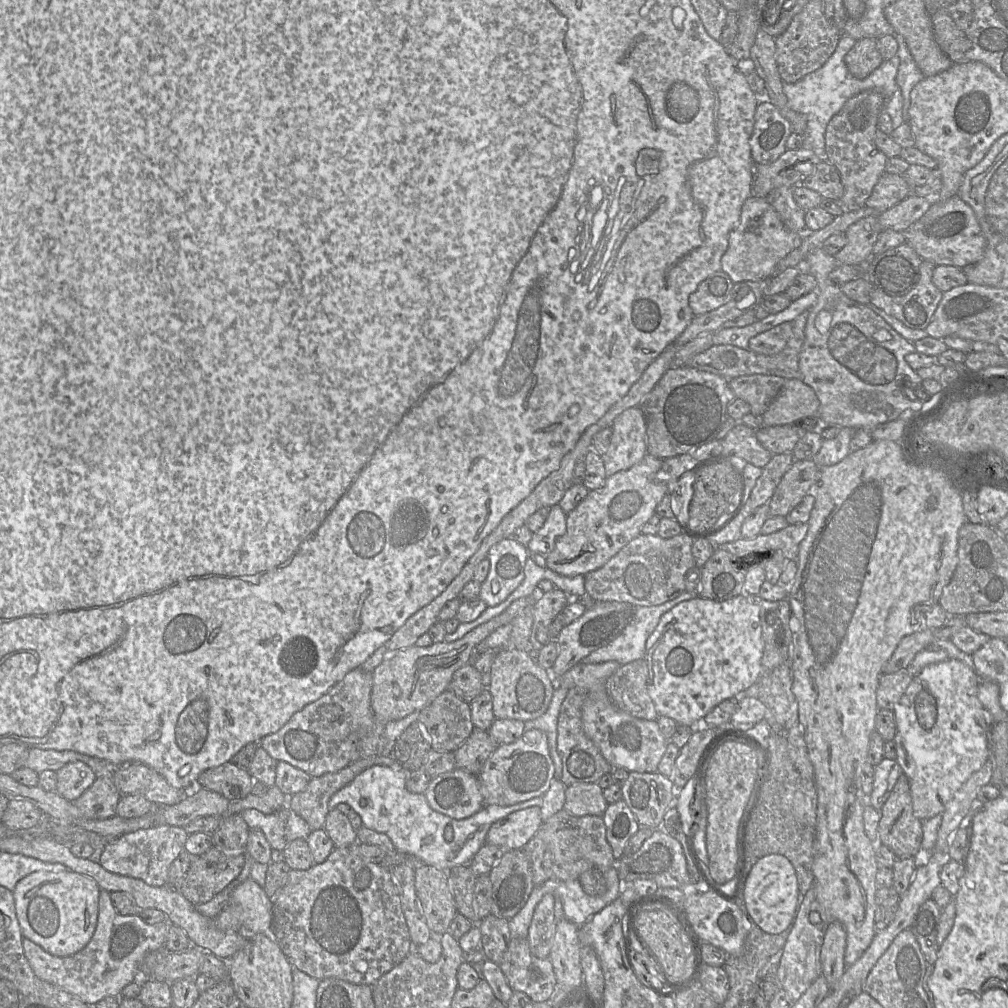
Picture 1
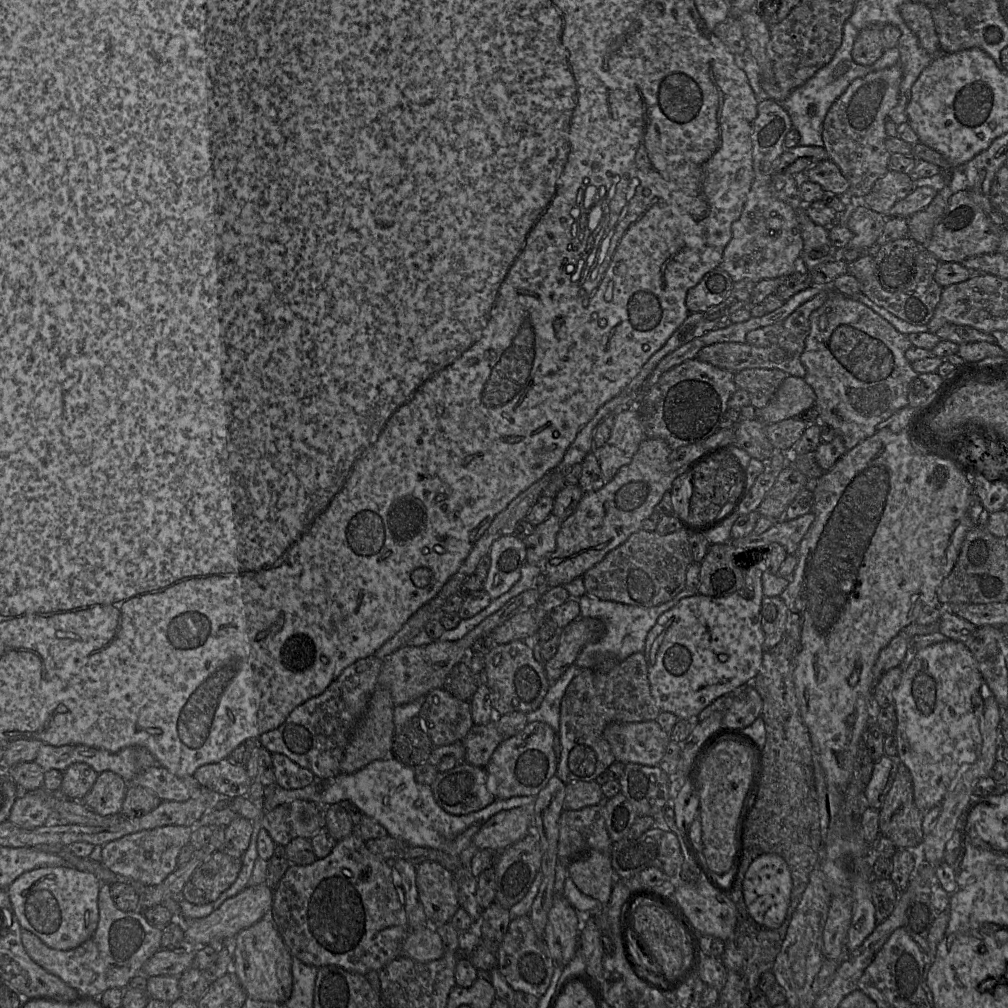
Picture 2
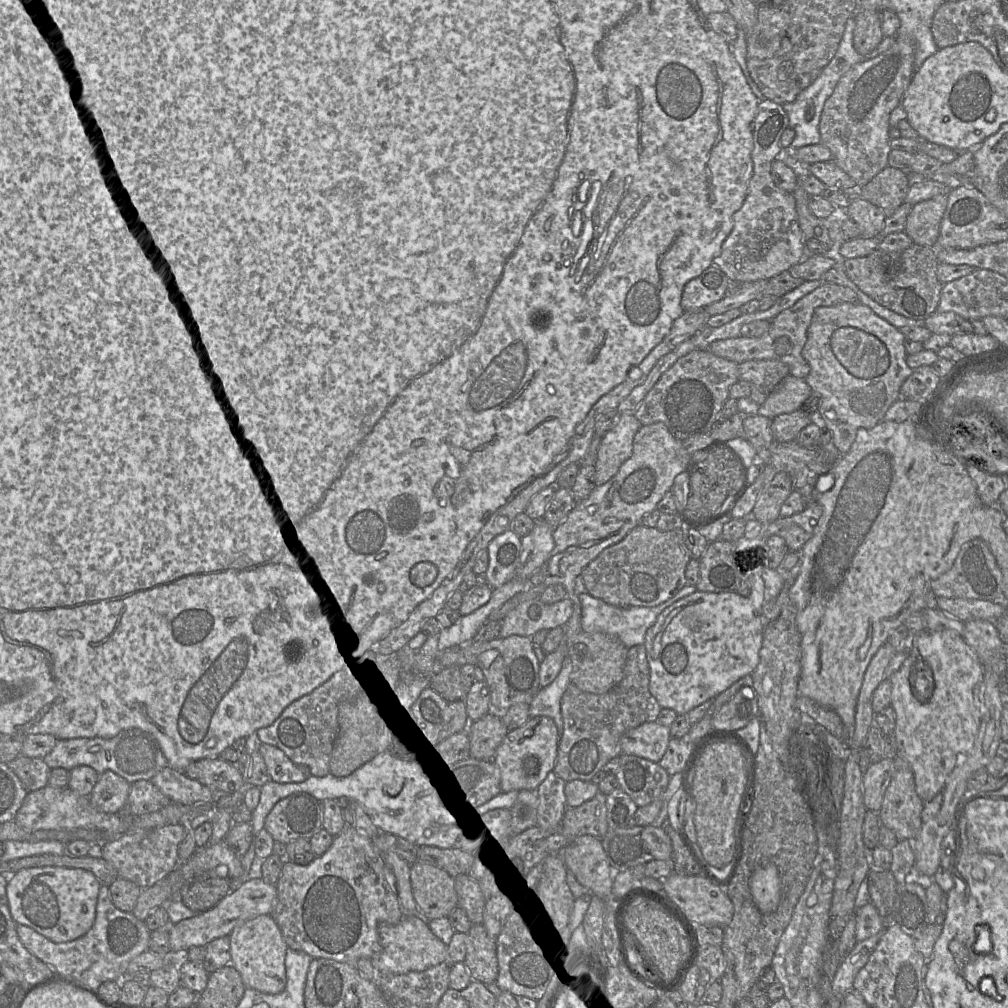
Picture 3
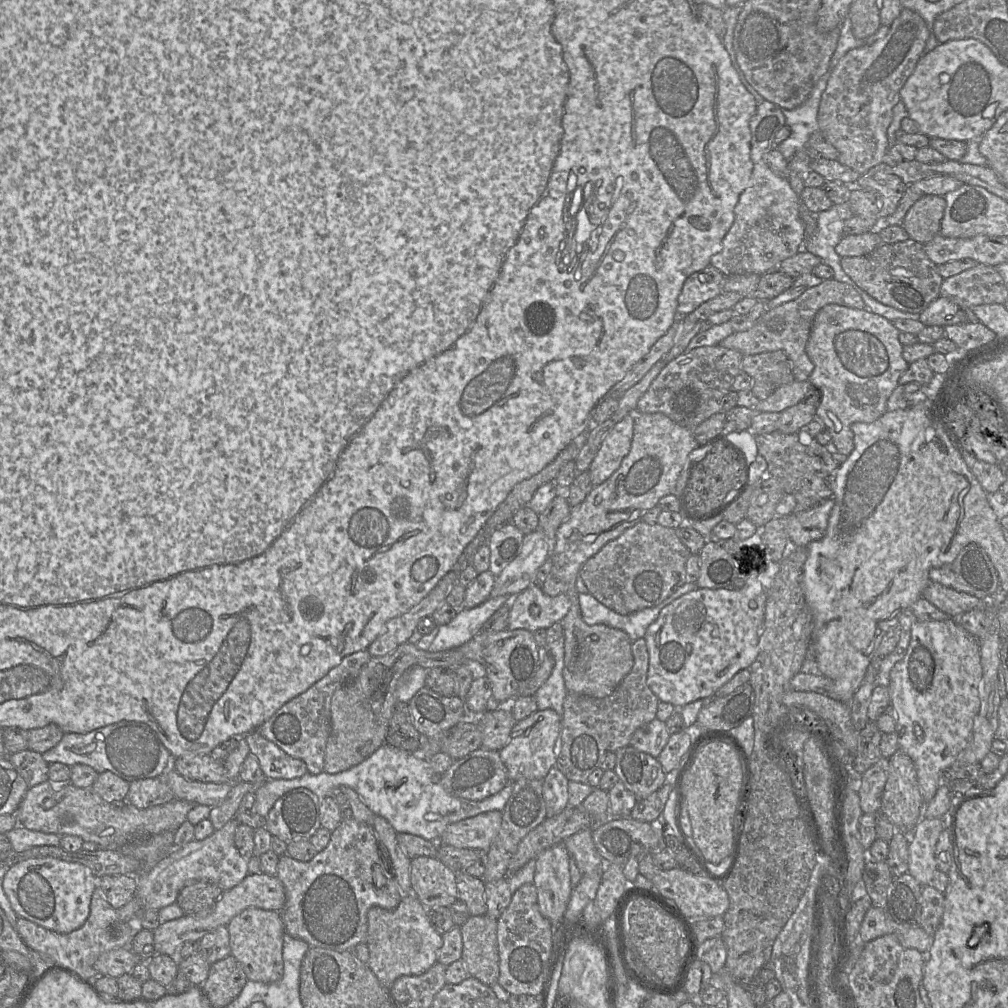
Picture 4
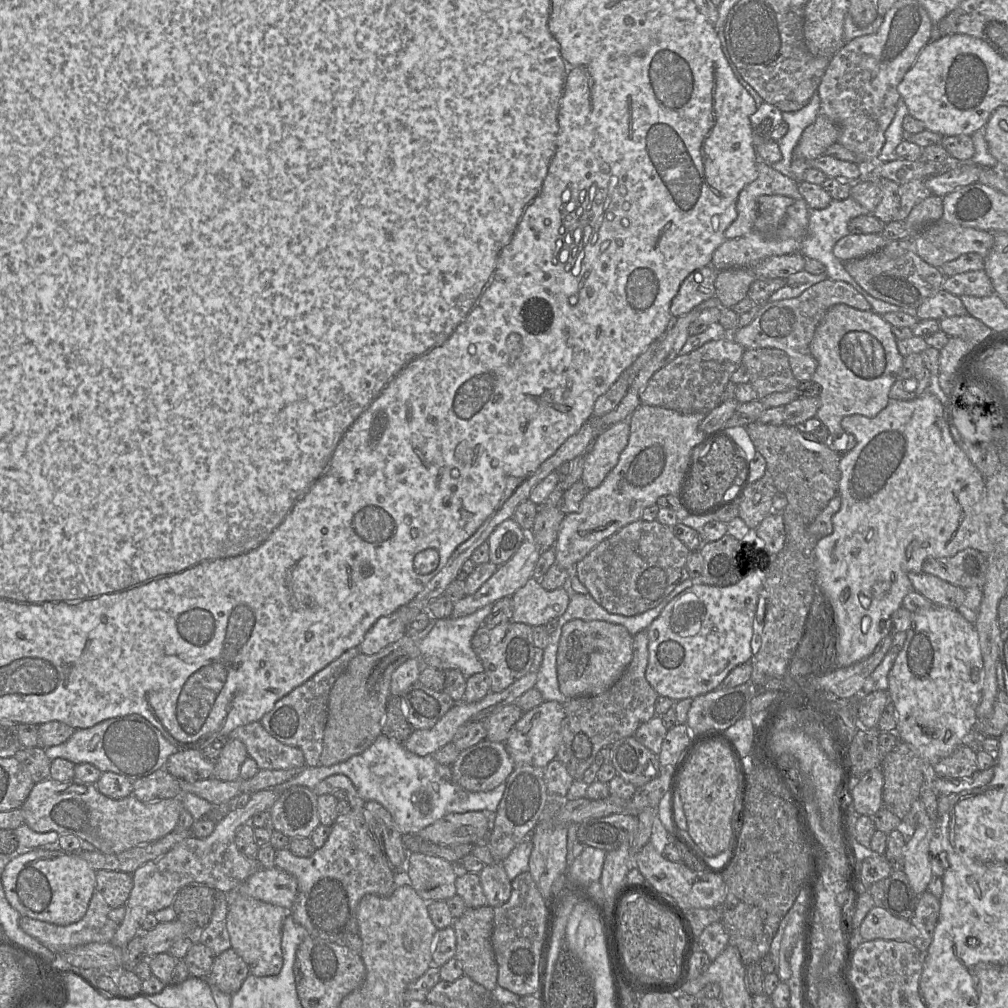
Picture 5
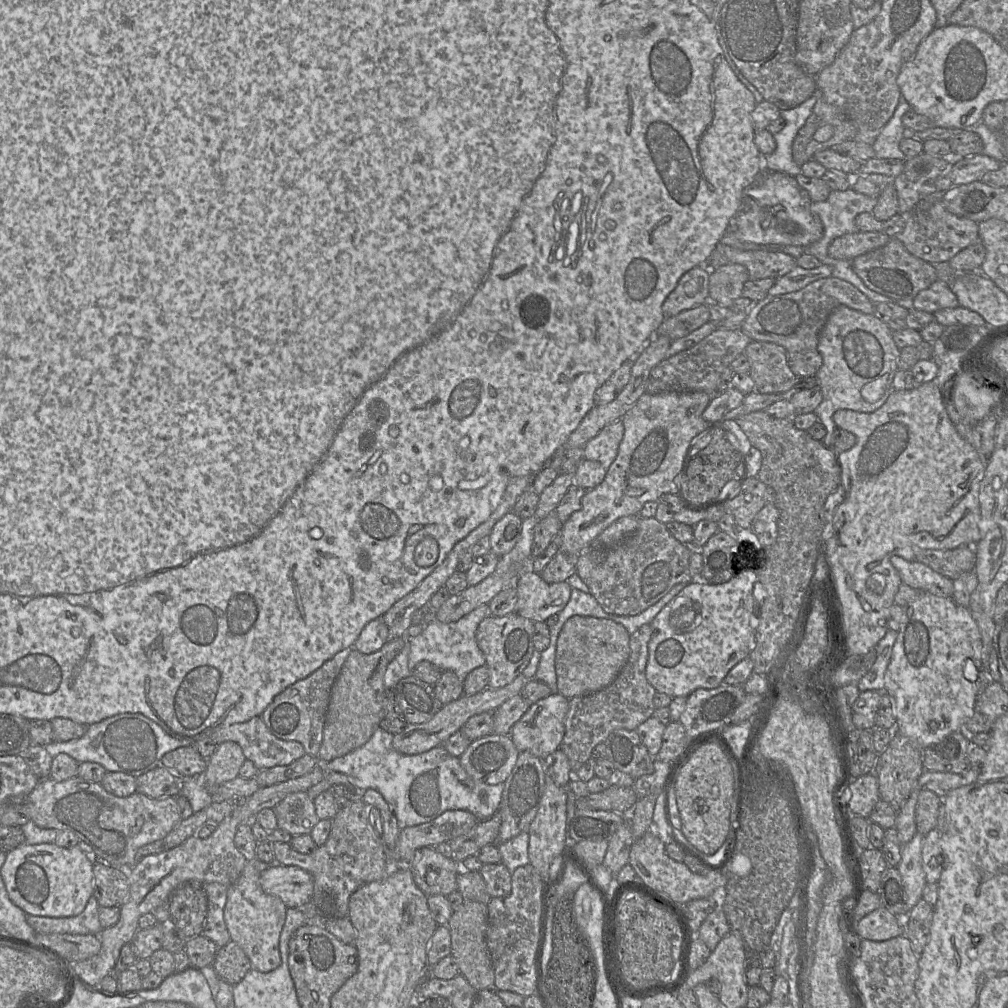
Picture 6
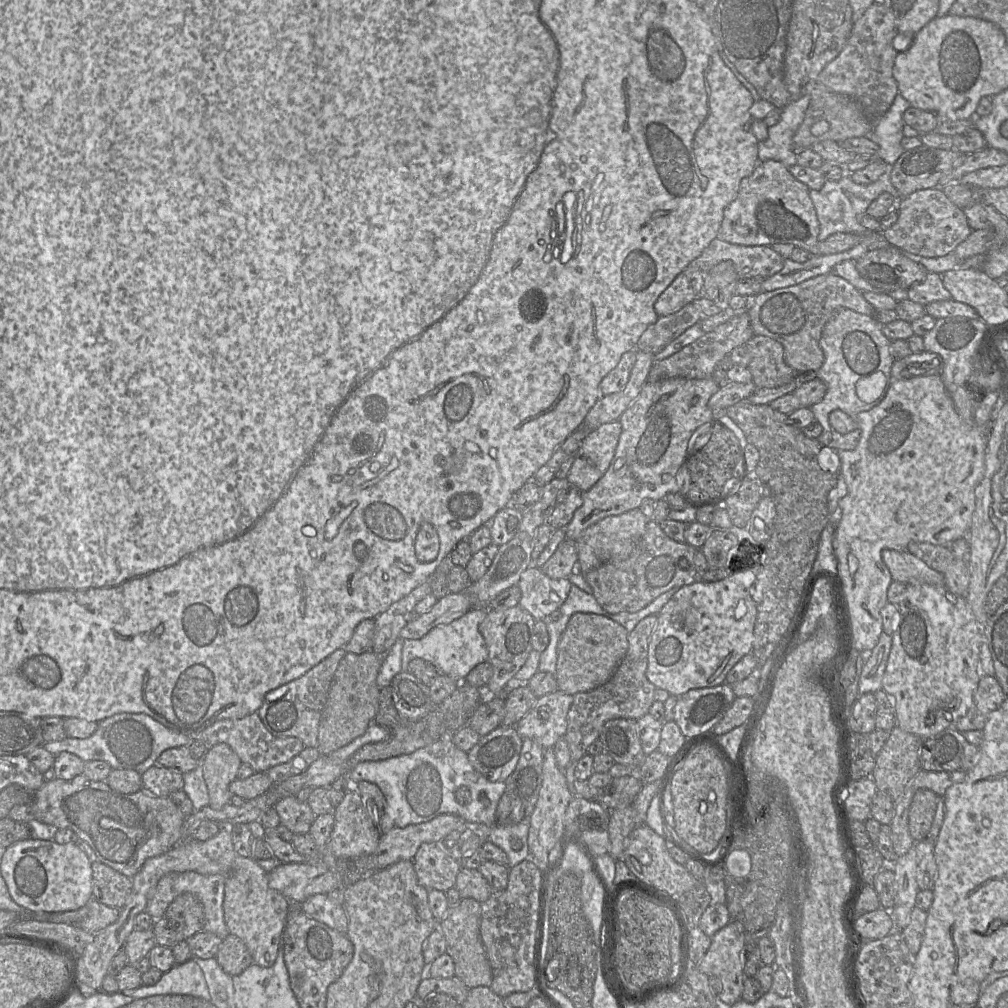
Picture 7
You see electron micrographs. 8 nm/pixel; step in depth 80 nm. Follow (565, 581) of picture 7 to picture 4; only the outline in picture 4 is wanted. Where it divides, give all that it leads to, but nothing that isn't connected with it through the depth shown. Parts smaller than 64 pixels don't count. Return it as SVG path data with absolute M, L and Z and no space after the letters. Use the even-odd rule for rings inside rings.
M533 583L511 600L507 629L525 629L532 633L538 629L548 629L563 620L570 606L566 594L552 597Z

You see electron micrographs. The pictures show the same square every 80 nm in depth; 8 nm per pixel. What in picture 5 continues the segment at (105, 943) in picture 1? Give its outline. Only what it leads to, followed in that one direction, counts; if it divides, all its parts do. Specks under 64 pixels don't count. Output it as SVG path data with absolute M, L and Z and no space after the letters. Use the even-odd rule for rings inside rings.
M95 891L89 902L86 914L78 922L66 926L59 926L32 919L30 917L21 916L19 925L25 933L37 939L51 952L57 954L92 942L111 943L118 928L118 924L108 917L110 910L111 907L108 906L101 894Z

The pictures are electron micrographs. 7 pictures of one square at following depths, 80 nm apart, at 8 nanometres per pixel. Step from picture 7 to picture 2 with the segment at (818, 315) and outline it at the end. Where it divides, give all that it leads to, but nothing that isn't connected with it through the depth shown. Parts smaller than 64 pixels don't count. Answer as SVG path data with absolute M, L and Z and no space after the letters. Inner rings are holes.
M832 287L824 288L816 296L800 305L782 322L782 331L777 341L769 346L758 347L747 342L721 342L704 346L696 358L733 373L751 368L779 369L789 376L804 378L806 369L801 362L801 354L810 332L810 315L826 302L832 292L836 292Z

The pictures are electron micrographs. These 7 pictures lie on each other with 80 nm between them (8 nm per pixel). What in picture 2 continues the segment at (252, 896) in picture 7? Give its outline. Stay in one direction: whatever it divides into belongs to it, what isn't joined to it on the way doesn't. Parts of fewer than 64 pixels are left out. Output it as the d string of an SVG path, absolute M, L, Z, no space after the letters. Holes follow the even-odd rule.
M270 917L242 930L229 944L232 971L248 997L275 1003L284 1003L290 998L293 989L292 955Z

